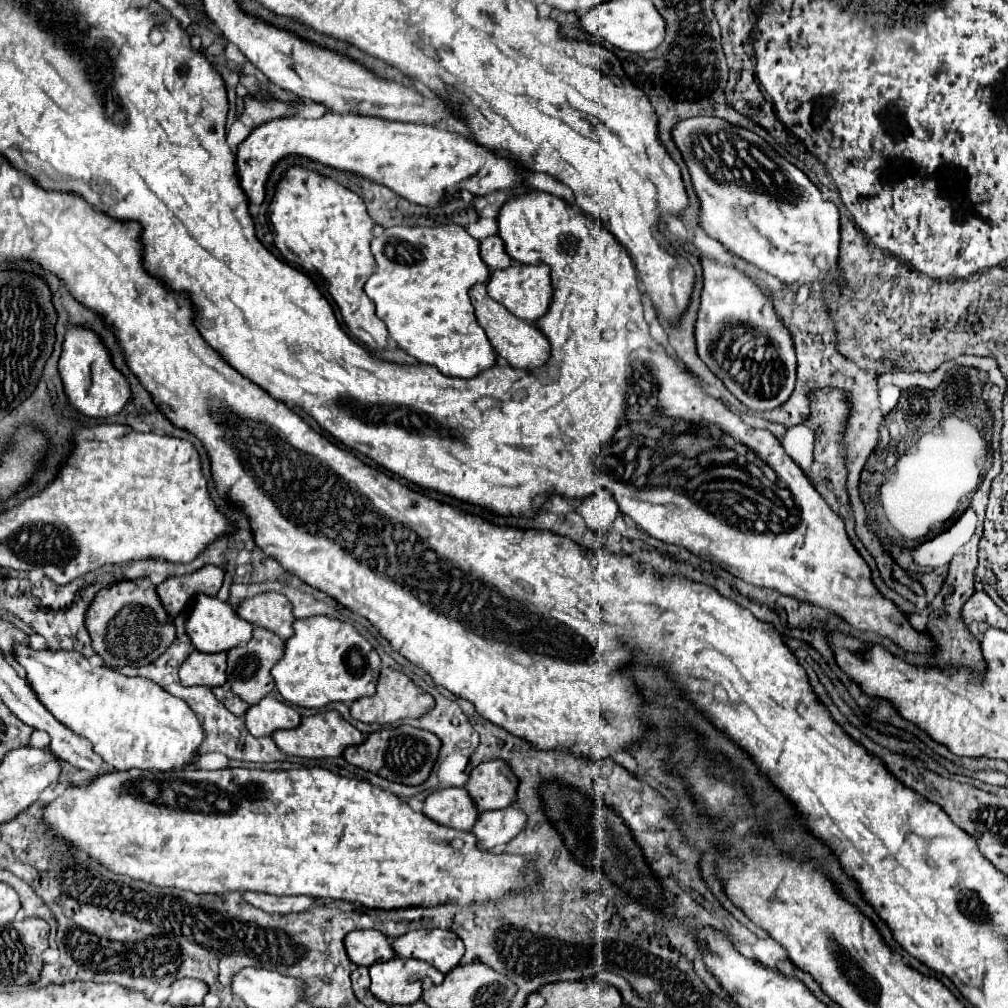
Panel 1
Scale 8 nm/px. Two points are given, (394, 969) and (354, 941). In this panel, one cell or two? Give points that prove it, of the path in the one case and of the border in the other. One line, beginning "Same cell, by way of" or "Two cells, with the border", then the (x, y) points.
Two cells, with the border (368, 967), (371, 967), (373, 964), (376, 964), (377, 962), (388, 962), (389, 960), (392, 960), (394, 957), (396, 957)

